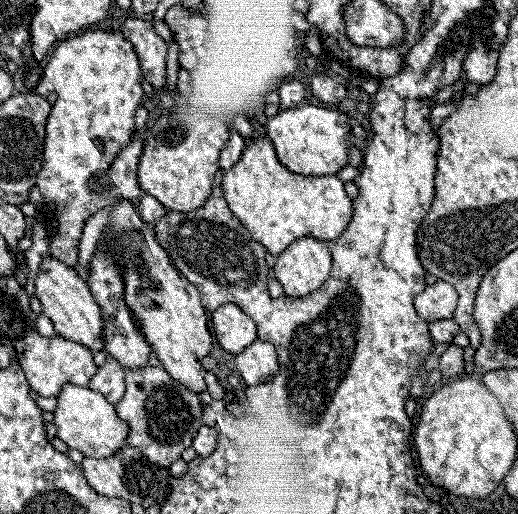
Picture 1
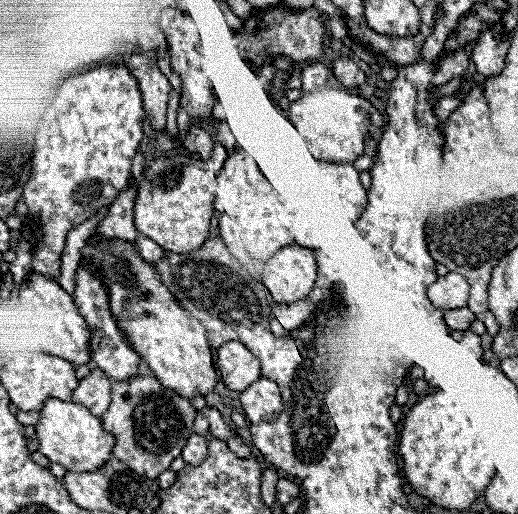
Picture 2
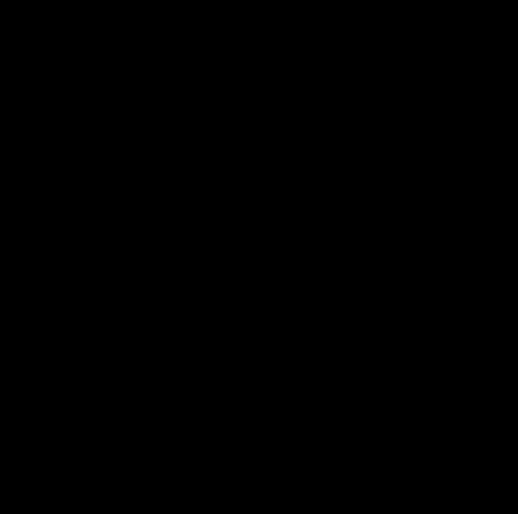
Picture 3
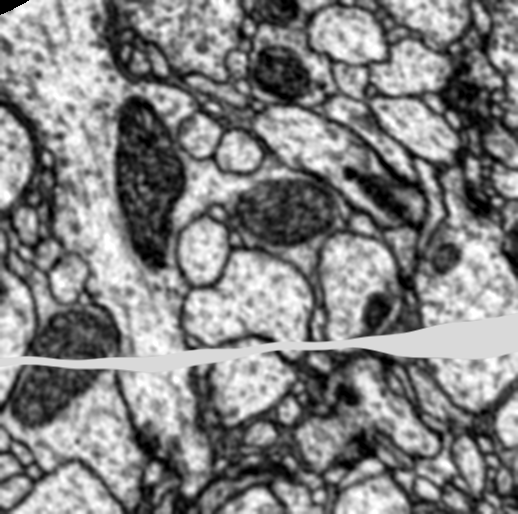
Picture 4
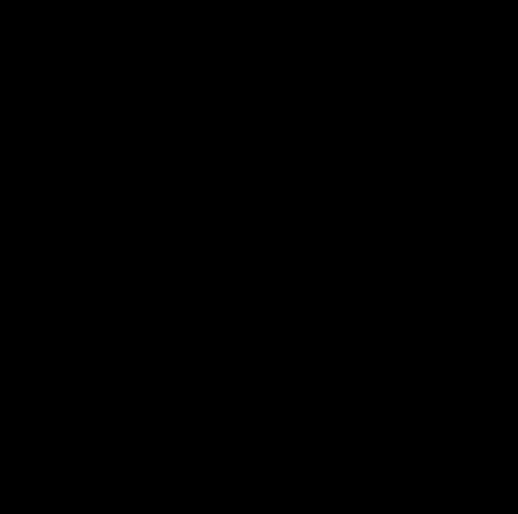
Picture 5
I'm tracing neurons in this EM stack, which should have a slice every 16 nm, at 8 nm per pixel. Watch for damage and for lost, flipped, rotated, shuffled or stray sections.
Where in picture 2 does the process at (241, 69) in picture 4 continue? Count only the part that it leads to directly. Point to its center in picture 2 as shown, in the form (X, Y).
(195, 452)

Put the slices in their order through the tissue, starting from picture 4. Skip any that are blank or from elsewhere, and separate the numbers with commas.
4, 2, 1

